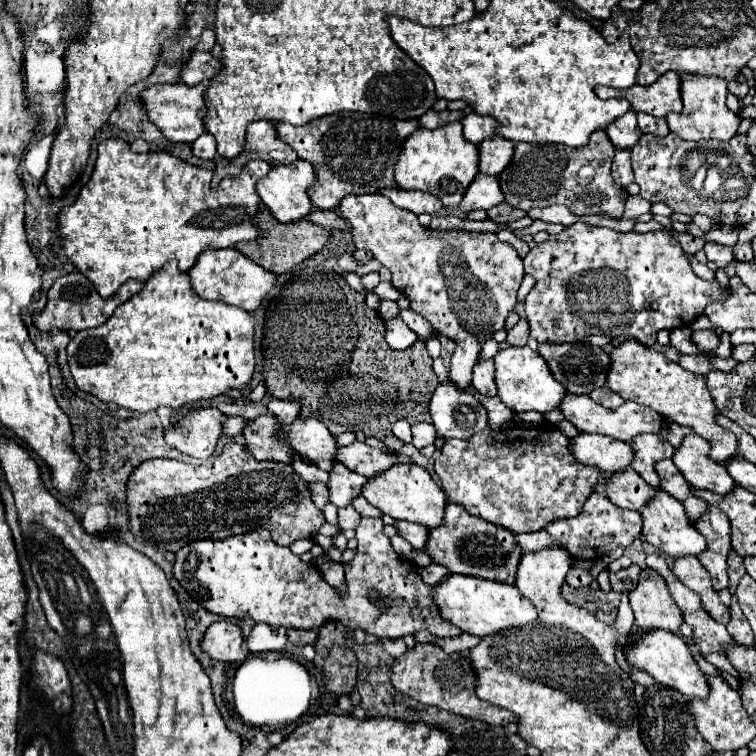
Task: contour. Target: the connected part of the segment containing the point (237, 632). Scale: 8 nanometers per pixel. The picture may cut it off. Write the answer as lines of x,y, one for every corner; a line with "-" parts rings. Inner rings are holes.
215,622
205,632
203,650
221,662
245,662
249,658
249,650
245,648
245,638
241,628
235,622

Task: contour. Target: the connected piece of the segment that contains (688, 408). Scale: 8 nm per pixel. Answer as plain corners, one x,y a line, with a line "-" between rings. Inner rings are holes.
625,340
611,352
613,364
611,372
607,374
609,388
619,392
623,400
633,400
643,406
653,408
661,416
669,418
671,422
685,424
695,430
695,434
703,436
711,442
711,460
727,464
727,460
737,456
739,442
735,434
727,428
715,424
717,422
717,406
707,390
707,380
701,374
693,374
683,370
679,364
671,362
665,354
657,352
655,348
647,348
637,340

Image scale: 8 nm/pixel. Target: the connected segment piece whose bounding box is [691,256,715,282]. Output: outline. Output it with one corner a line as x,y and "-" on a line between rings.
695,256
691,258
691,266
695,268
695,274
697,274
699,278
703,278
703,280
709,280
709,282
713,282
713,280
715,280
715,272
713,272
709,266
705,266
705,264
699,264

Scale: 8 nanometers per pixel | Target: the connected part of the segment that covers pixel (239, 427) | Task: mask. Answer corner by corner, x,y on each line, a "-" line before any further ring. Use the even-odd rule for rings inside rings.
231,416
231,418
227,418
225,420
225,424
223,424
223,432
227,434
227,436
241,436
243,434
243,428
247,426
247,420
245,418
239,418
239,416

